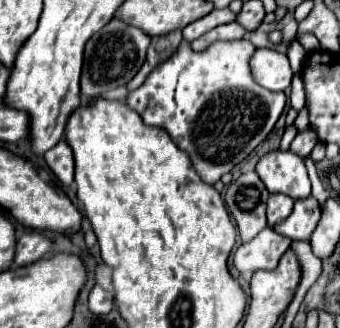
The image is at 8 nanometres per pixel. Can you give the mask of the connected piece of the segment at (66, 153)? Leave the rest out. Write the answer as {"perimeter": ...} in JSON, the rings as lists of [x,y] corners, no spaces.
{"perimeter":[[[64,138],[52,150],[48,150],[44,154],[44,160],[64,186],[74,182],[74,158],[72,158],[72,150]]]}

